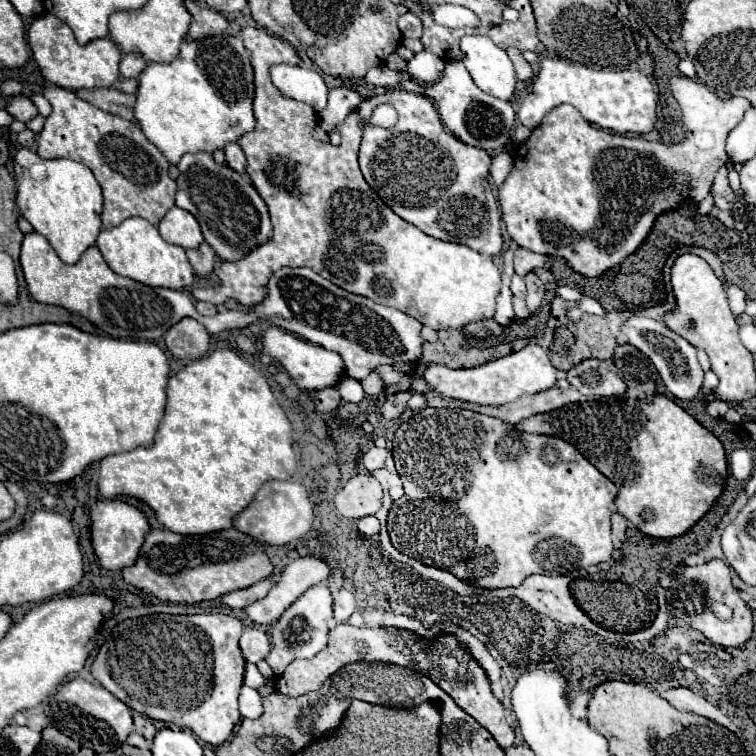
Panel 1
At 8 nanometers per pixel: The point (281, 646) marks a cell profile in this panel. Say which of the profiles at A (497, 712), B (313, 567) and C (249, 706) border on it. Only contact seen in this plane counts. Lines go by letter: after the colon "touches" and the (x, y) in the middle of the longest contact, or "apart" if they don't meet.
A: touches (290, 663)
B: touches (292, 603)
C: apart

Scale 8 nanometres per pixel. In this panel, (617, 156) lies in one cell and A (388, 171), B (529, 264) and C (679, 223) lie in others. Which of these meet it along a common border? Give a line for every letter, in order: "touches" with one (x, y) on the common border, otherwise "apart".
A: touches (500, 213)
B: touches (534, 251)
C: touches (648, 234)

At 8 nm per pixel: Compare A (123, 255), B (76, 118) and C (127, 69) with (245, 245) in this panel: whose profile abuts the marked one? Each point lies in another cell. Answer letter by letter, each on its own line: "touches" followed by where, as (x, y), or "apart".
A: apart
B: touches (176, 193)
C: apart

